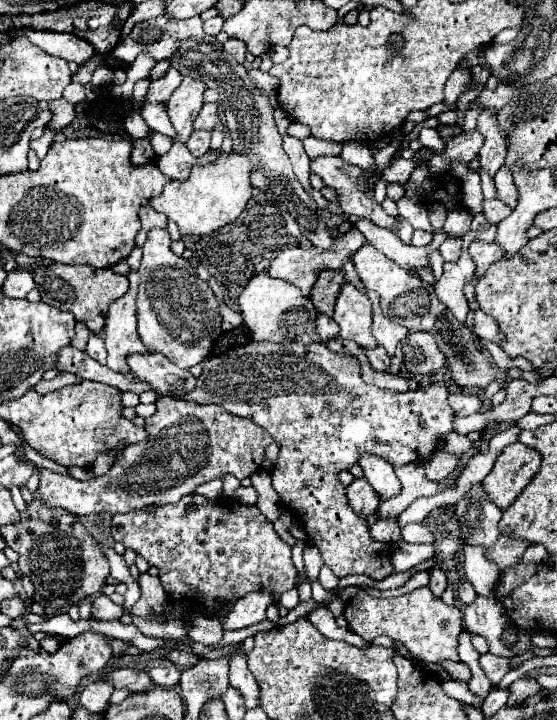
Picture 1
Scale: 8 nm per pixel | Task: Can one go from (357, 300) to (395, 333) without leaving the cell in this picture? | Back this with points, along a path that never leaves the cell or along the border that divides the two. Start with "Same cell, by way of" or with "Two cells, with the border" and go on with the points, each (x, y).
Two cells, with the border (366, 293), (373, 306), (372, 334), (379, 345)

